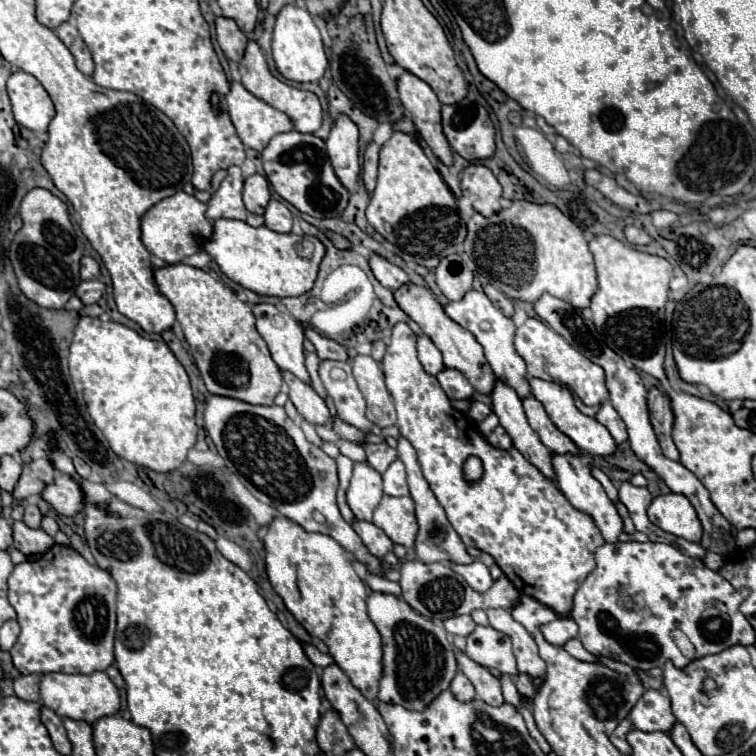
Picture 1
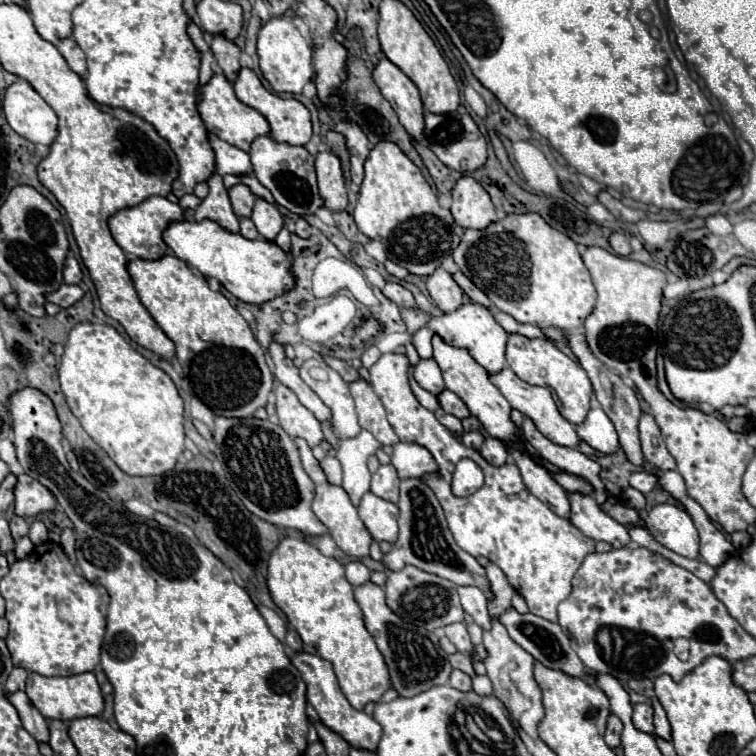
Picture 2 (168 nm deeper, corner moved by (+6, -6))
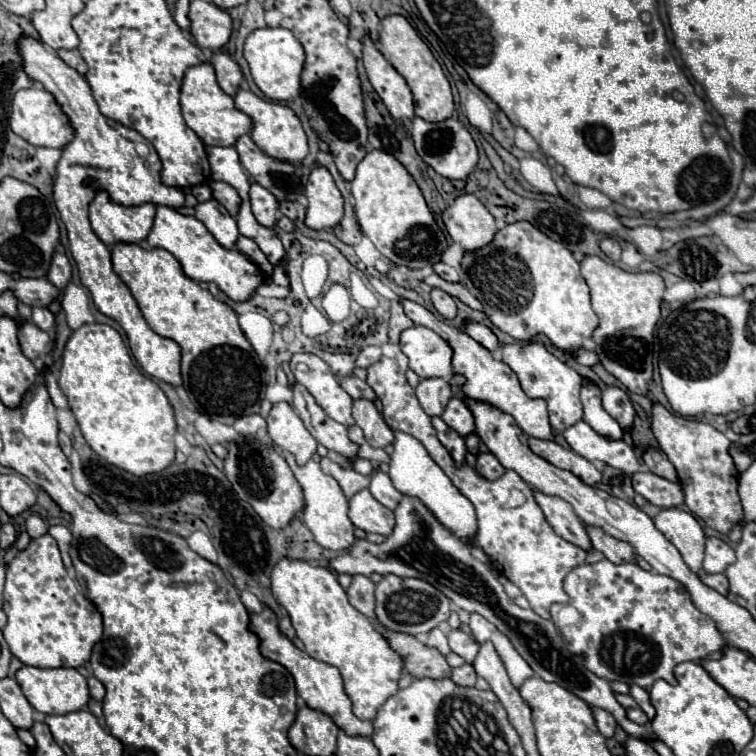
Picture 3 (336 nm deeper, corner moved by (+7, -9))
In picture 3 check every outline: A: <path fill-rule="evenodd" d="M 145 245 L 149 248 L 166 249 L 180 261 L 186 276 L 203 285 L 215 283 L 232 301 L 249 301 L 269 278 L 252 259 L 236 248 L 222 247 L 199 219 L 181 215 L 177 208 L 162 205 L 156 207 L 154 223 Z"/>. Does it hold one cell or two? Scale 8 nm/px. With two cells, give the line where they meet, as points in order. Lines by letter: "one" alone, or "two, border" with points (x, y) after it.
A: one

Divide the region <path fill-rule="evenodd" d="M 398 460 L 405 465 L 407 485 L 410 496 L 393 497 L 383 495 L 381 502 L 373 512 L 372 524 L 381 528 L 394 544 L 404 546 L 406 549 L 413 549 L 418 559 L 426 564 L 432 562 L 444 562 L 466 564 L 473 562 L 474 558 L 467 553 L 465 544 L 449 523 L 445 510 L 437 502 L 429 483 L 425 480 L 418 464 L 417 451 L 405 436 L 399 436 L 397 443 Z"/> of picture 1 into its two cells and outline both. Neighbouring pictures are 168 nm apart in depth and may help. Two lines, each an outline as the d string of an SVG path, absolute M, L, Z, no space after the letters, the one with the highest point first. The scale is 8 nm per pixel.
M399 436L396 450L398 452L398 460L401 460L403 465L405 465L410 498L415 502L415 517L417 517L419 531L415 540L414 552L416 552L418 559L426 562L426 564L432 562L455 562L457 564L473 562L474 558L467 553L465 544L463 544L457 532L451 527L444 508L439 505L437 498L433 495L431 488L429 488L429 483L425 480L418 464L417 451L413 448L411 442L405 436Z
M383 495L373 512L372 524L381 528L394 544L406 549L415 547L419 526L415 517L415 502L410 496Z

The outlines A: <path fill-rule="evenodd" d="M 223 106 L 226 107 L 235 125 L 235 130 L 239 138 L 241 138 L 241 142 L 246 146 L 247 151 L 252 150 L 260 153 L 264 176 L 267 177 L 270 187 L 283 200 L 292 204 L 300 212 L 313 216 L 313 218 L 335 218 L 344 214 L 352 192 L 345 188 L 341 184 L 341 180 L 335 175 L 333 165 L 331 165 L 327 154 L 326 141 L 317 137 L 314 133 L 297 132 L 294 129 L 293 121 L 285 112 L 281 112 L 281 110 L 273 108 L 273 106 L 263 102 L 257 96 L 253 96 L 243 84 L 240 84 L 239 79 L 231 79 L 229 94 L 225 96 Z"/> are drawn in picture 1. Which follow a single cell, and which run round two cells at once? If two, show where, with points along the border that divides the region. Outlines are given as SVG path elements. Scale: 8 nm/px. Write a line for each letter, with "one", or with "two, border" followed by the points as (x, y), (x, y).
A: two, border (293, 129), (277, 133), (260, 153)

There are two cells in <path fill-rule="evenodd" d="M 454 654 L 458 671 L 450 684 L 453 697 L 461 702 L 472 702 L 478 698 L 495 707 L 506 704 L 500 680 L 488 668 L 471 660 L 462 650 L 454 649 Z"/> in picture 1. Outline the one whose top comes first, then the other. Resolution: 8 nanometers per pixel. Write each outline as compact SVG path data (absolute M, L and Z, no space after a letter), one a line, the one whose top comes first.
M454 649L454 654L458 664L458 671L463 672L473 684L478 699L495 707L506 704L503 694L501 694L500 680L488 668L484 668L484 666L471 660L467 653L462 650Z
M457 671L457 675L453 678L450 684L450 691L453 697L461 702L472 702L473 699L477 698L473 684L471 684L467 676L460 671Z

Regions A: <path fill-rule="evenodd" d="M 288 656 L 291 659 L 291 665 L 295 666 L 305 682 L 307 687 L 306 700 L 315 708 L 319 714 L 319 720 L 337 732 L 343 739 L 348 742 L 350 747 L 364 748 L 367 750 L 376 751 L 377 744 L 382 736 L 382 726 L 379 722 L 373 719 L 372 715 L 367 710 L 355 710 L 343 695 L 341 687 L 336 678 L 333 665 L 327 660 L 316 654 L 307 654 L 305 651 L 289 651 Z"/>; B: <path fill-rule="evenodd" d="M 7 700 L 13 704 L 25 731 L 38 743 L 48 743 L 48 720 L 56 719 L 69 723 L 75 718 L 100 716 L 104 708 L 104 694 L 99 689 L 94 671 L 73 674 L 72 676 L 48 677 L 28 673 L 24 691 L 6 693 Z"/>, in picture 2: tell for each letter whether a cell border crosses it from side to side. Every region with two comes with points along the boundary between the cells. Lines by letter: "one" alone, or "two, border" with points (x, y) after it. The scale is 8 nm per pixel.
A: one
B: two, border (24, 690), (30, 702), (47, 720)

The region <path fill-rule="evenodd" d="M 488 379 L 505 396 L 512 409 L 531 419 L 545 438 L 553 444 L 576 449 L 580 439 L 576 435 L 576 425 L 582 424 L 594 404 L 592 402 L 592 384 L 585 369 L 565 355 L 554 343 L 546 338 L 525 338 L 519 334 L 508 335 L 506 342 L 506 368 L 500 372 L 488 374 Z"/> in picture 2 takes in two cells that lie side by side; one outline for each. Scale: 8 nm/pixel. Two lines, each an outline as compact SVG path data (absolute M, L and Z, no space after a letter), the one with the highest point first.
M519 334L508 335L506 342L506 367L511 368L523 382L532 386L544 386L557 400L560 416L573 425L582 424L594 404L592 384L585 369L565 355L554 343L546 338L525 338Z
M509 367L500 369L500 372L488 374L488 379L505 396L512 409L521 412L527 419L531 419L532 424L535 424L535 427L545 438L551 440L553 444L576 449L576 446L580 443L580 439L576 435L576 425L560 416L557 400L555 400L548 388L532 386L527 382L523 382Z

